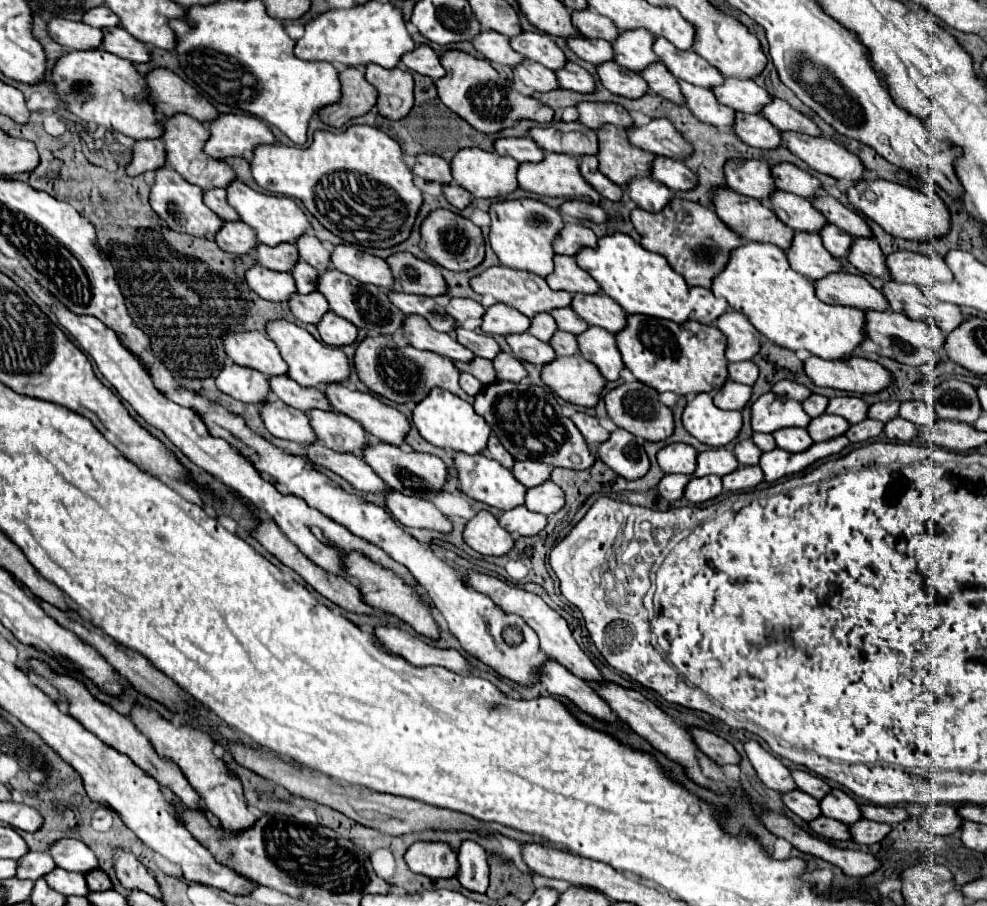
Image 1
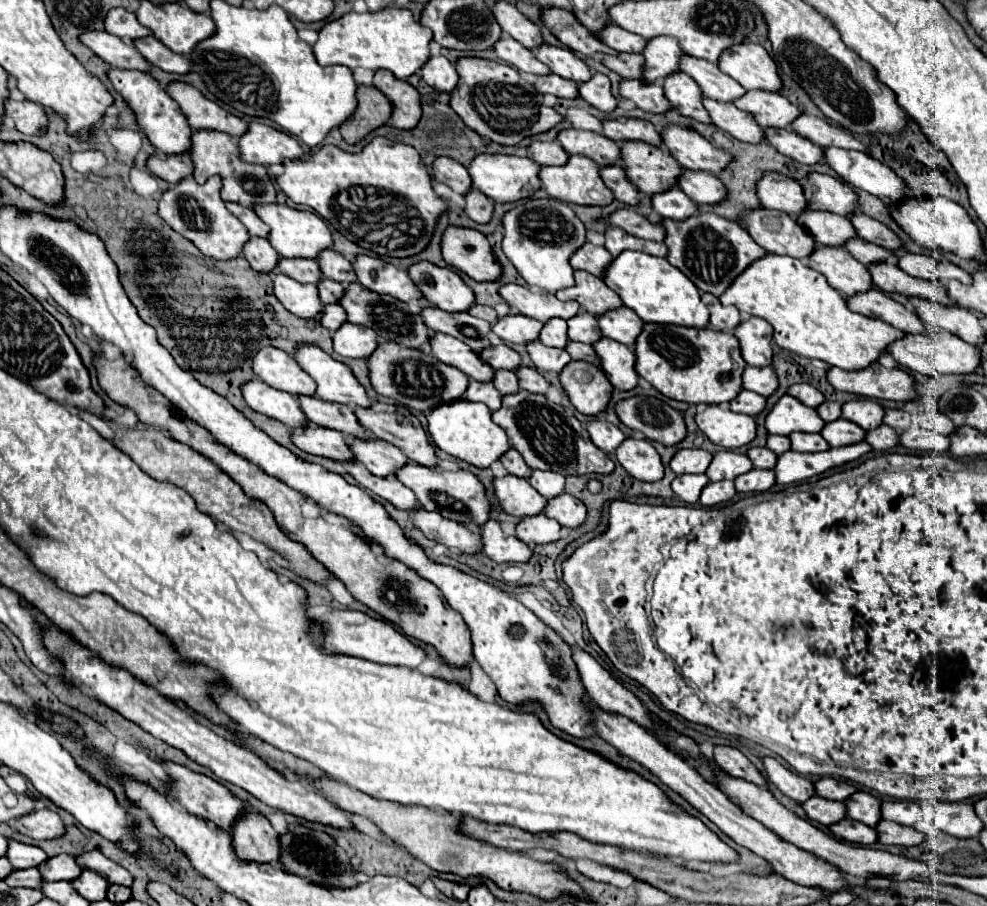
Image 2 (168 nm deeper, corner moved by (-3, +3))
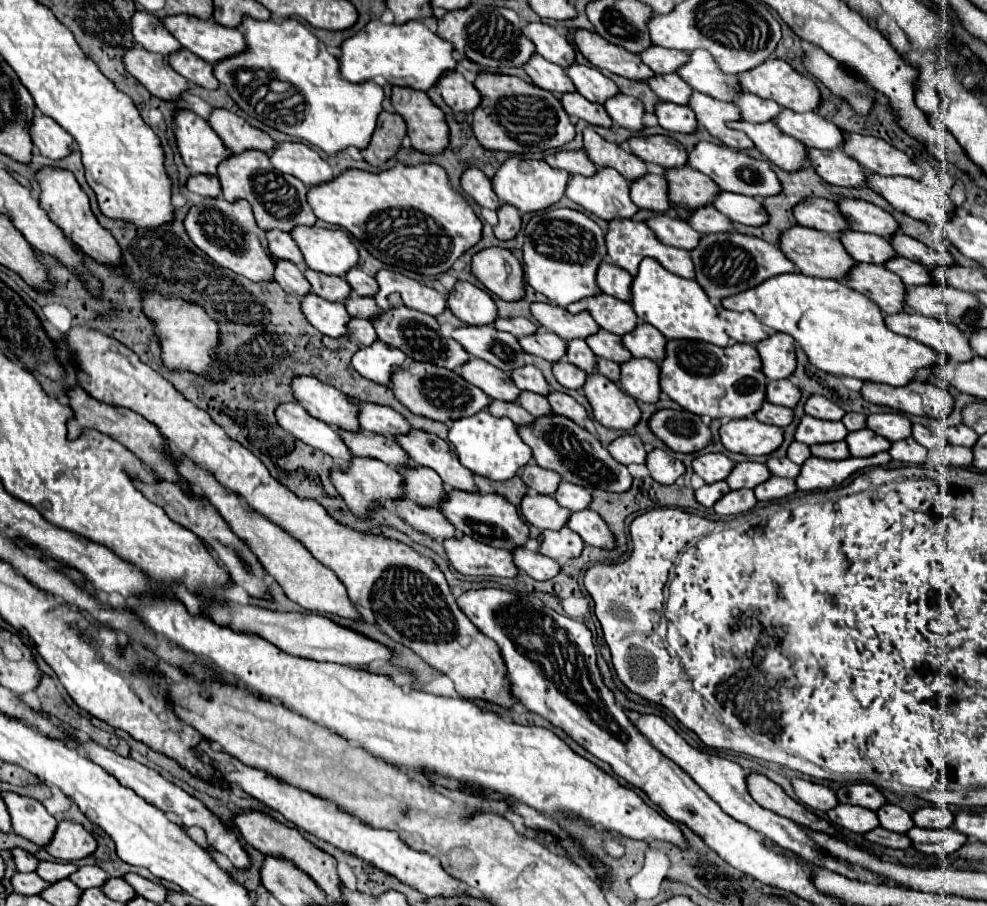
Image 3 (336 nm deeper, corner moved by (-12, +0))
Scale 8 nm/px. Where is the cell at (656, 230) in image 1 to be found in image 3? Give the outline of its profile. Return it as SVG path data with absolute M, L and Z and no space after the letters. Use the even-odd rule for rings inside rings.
M722 233L722 235L702 235L698 241L698 247L690 249L692 263L696 269L696 281L704 289L704 293L710 297L710 301L716 305L720 299L726 299L730 295L736 295L740 291L746 291L750 287L760 285L764 279L796 271L794 263L790 263L778 245L766 243L758 237L742 235L742 233Z

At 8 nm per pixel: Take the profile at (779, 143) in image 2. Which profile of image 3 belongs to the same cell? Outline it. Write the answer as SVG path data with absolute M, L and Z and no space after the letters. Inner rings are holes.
M808 147L806 151L810 155L810 163L822 179L834 185L844 185L844 187L858 187L864 185L866 173L860 167L858 161L848 157L842 149L838 151L814 151Z

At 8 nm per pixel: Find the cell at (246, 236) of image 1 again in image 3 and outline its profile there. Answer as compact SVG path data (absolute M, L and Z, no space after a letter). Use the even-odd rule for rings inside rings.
M274 259L274 281L286 291L296 295L306 295L310 291L310 283L302 275L296 263L288 263L288 259Z

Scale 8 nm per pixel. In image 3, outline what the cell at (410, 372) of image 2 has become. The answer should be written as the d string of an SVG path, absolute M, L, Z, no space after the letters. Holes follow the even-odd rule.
M410 363L410 367L402 367L402 371L394 371L394 379L390 379L390 389L394 397L406 405L412 413L430 417L434 421L454 421L460 417L474 415L482 411L490 397L474 387L472 383L466 383L456 371L446 371L442 367L434 367L432 363Z

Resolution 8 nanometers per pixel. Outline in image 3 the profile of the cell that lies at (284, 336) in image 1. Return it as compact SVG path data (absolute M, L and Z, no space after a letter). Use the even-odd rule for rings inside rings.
M358 403L358 421L366 433L380 433L394 437L396 433L406 433L410 425L392 407L378 403Z

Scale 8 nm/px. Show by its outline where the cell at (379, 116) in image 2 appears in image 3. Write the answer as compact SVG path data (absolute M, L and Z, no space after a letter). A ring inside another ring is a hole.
M382 111L382 115L378 117L378 127L370 139L370 147L364 147L360 155L372 165L380 165L396 153L404 137L406 137L406 123L402 115Z

